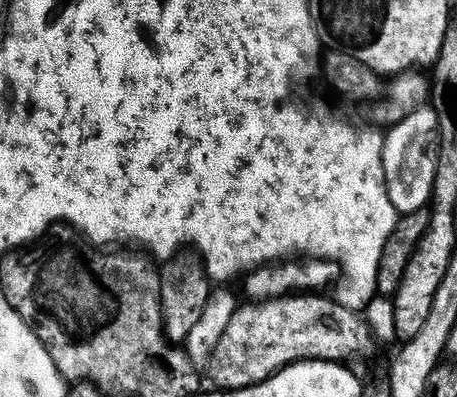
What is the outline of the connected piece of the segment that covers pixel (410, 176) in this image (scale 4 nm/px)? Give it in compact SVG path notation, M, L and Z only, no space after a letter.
M432 109L430 114L416 110L411 117L396 123L388 136L385 136L385 143L382 145L385 187L388 199L400 215L419 211L432 201L437 184L437 158L430 151L434 145L438 145L438 127L436 110Z

